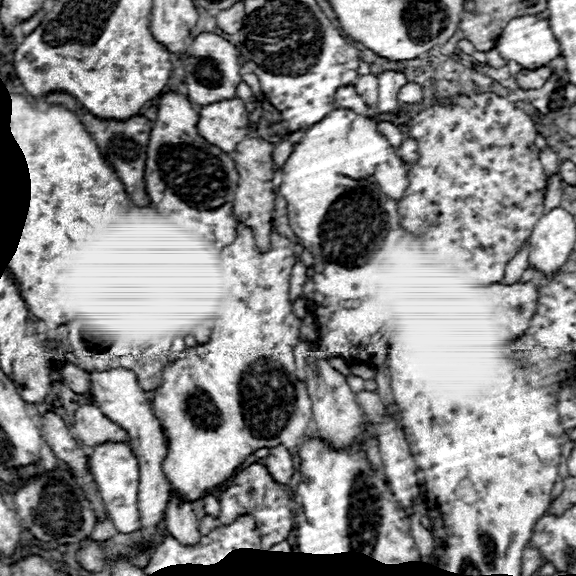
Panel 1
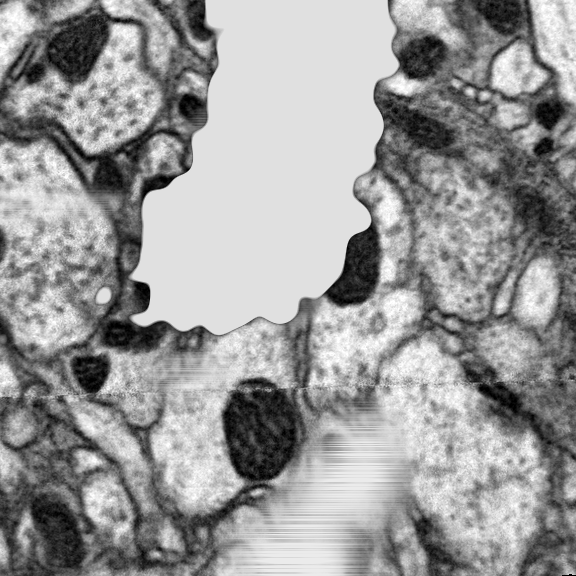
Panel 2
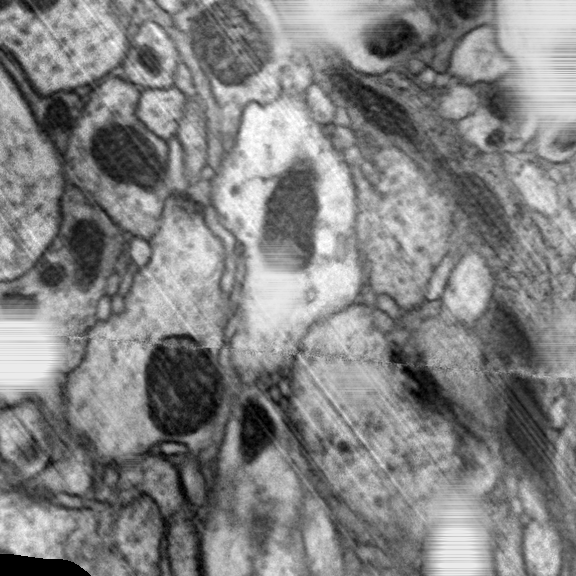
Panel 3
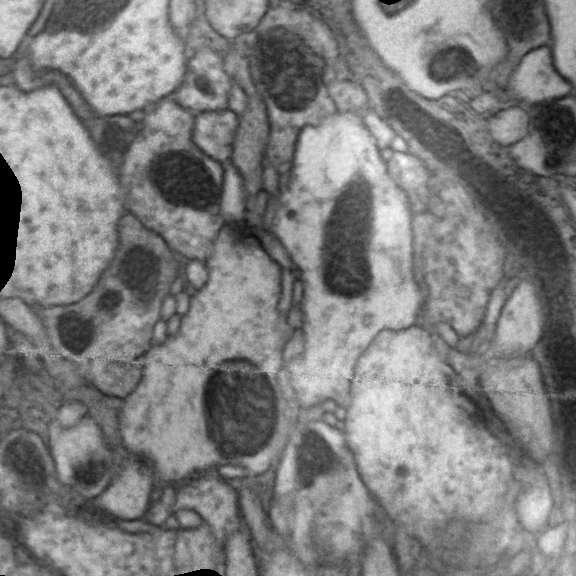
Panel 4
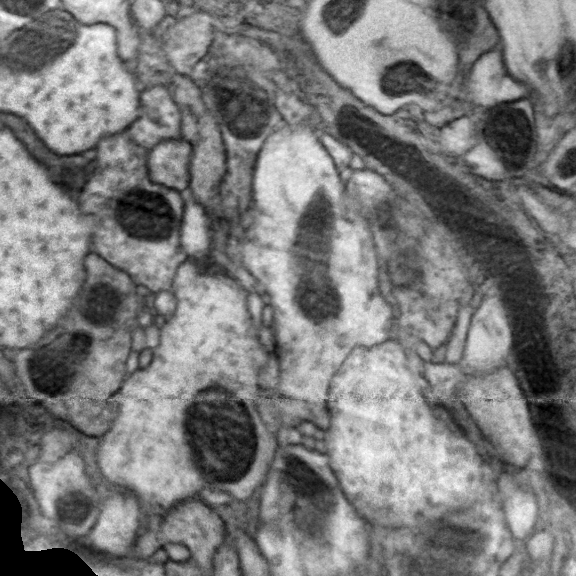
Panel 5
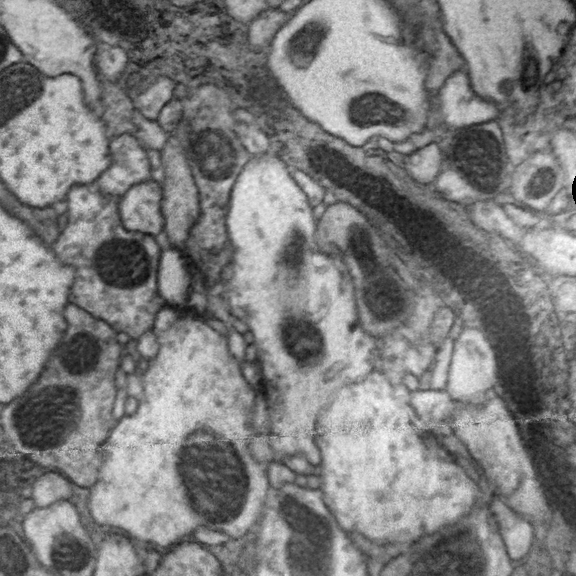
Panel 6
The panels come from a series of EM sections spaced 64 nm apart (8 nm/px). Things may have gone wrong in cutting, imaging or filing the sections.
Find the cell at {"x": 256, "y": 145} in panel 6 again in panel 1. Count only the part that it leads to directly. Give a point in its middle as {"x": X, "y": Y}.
{"x": 346, "y": 98}

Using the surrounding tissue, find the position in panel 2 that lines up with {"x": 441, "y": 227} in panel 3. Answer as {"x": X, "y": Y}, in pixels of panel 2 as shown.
{"x": 501, "y": 242}

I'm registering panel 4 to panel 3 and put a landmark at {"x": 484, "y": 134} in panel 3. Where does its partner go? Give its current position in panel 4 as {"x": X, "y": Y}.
{"x": 540, "y": 157}

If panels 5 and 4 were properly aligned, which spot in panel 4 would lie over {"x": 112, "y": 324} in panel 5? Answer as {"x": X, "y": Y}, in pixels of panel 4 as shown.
{"x": 143, "y": 287}

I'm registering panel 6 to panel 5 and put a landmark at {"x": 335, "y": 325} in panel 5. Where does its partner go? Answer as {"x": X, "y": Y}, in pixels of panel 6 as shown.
{"x": 318, "y": 359}

